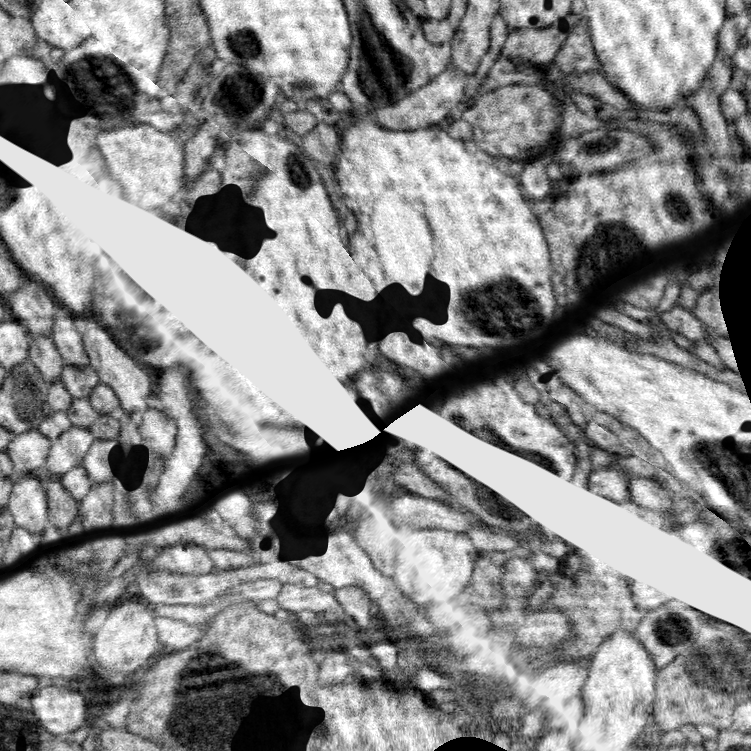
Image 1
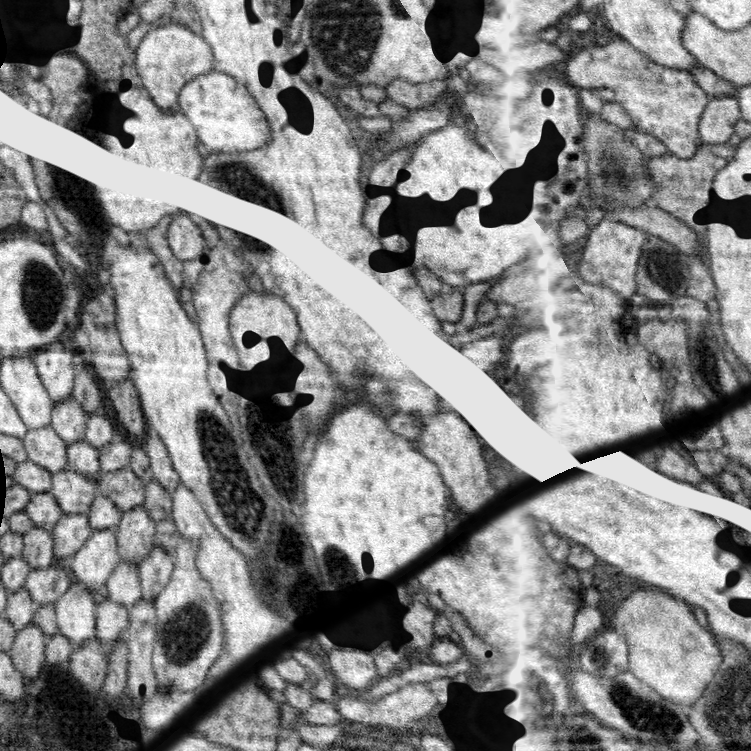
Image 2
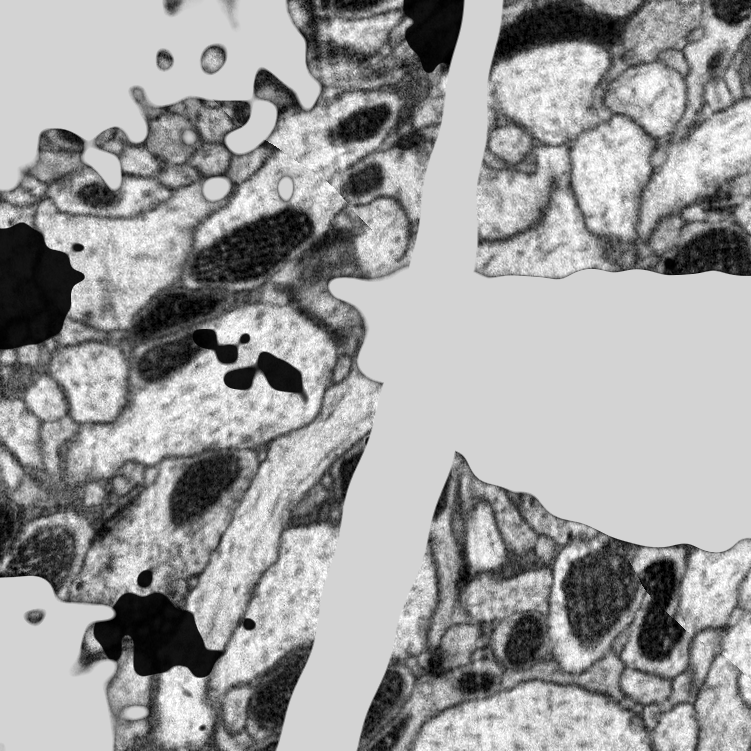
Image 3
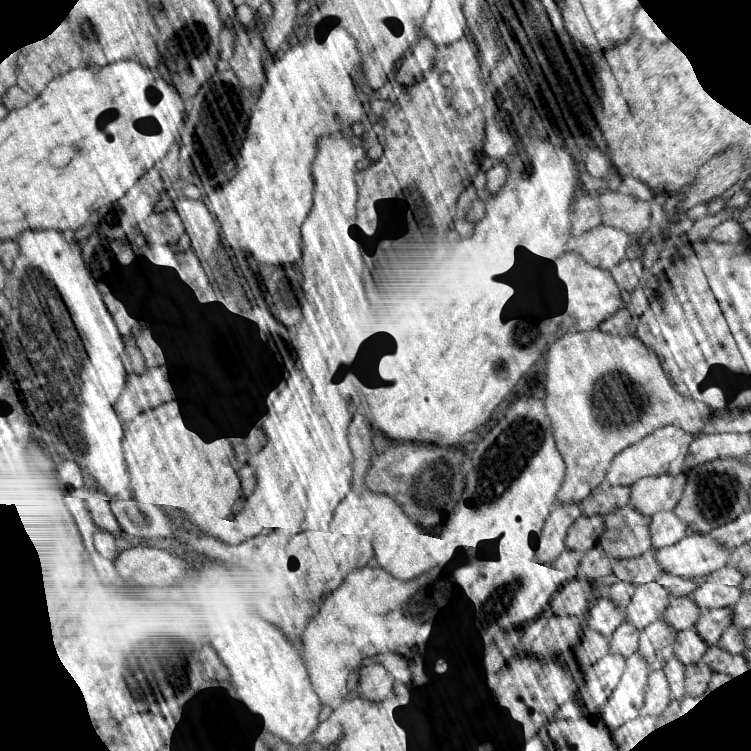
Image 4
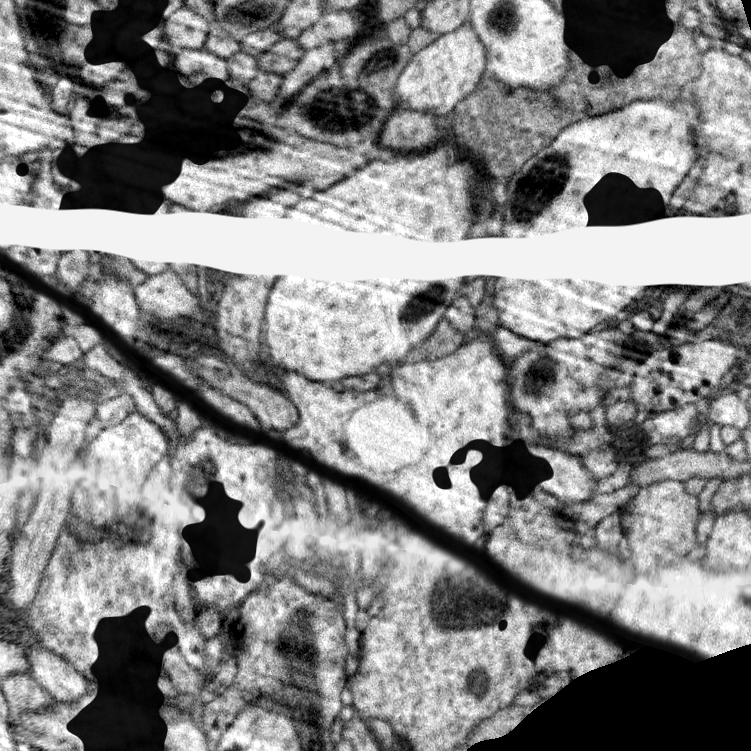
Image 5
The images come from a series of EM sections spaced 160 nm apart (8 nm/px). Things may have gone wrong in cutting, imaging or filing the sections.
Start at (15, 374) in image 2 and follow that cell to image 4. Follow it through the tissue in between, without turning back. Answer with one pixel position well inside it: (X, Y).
(626, 701)

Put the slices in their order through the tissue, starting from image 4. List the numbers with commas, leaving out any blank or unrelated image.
4, 3, 2, 1, 5

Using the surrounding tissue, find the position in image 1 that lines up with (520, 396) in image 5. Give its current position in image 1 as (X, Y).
(383, 86)

